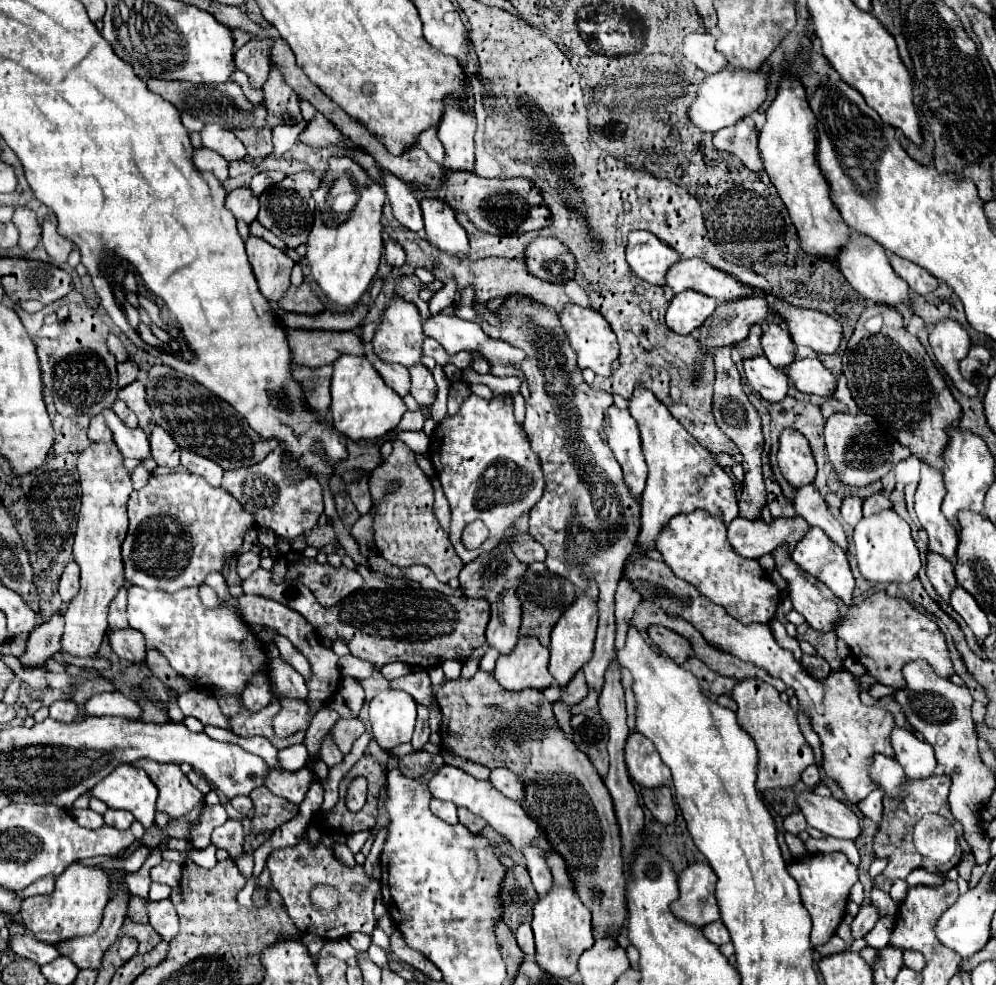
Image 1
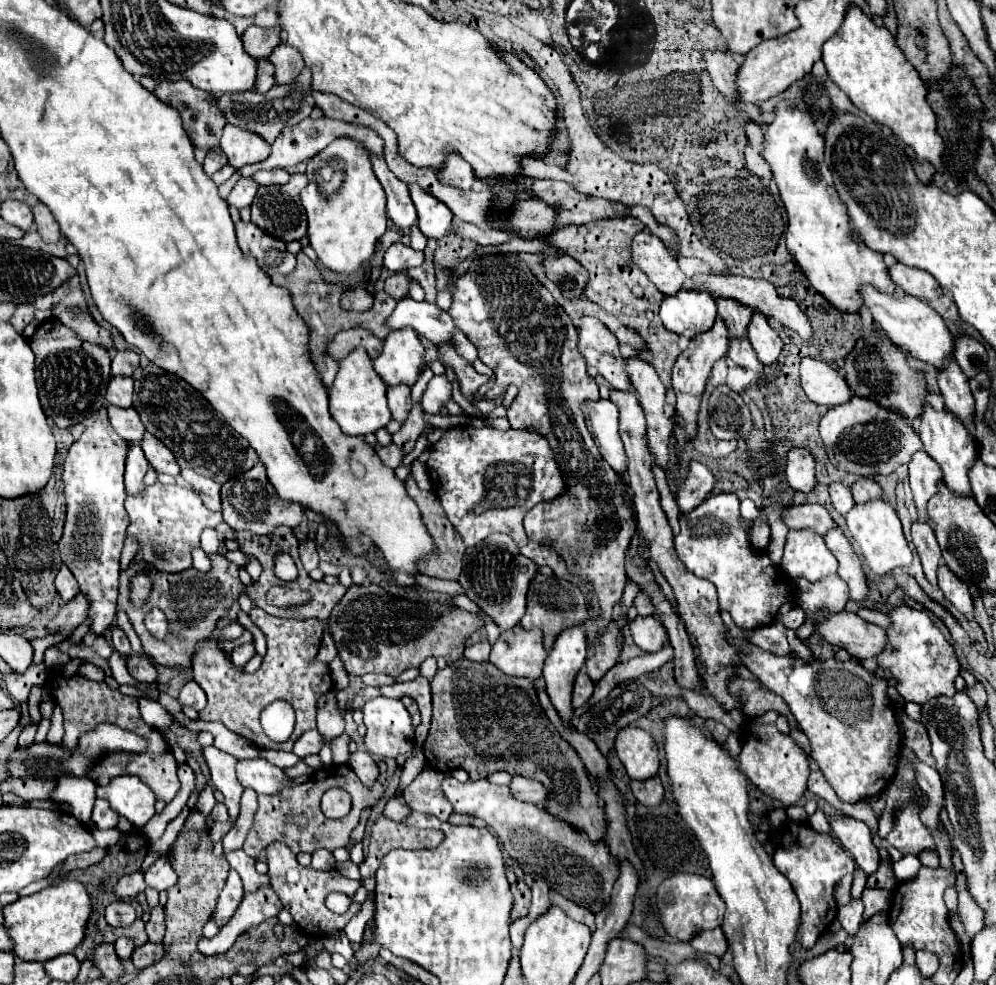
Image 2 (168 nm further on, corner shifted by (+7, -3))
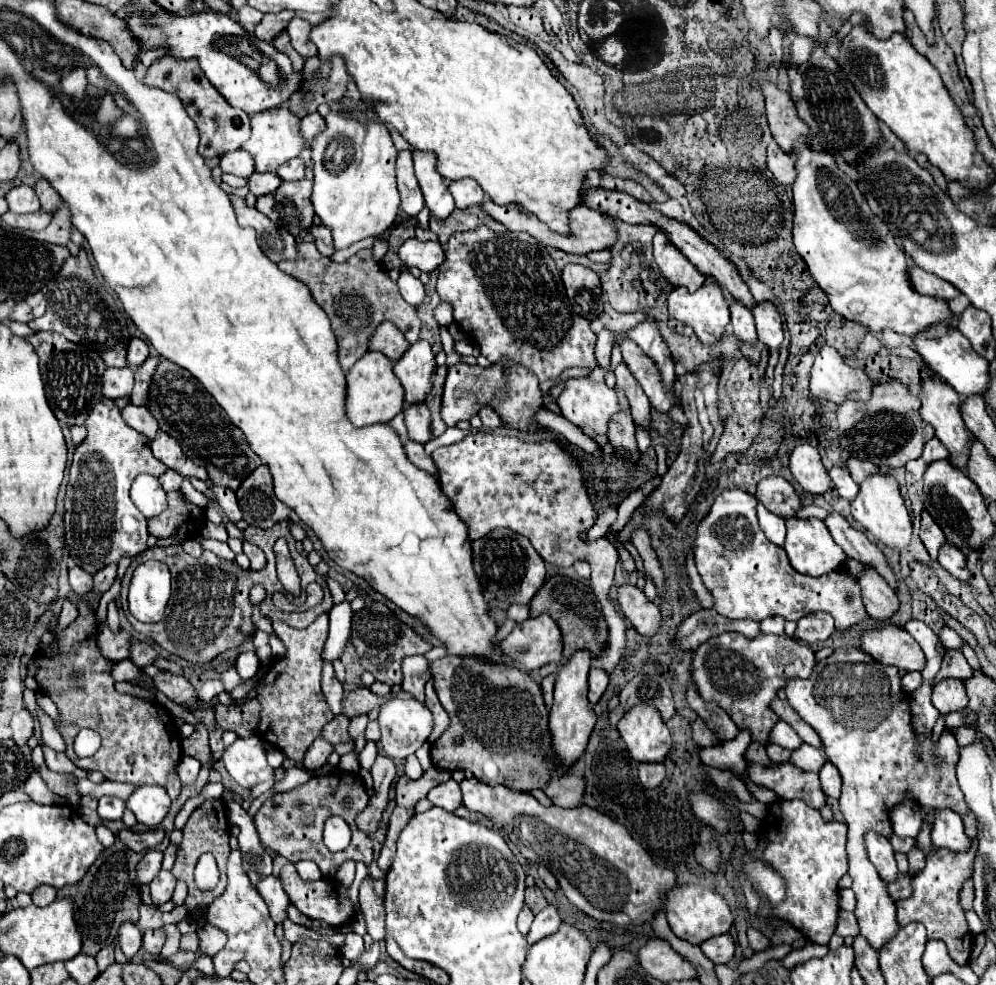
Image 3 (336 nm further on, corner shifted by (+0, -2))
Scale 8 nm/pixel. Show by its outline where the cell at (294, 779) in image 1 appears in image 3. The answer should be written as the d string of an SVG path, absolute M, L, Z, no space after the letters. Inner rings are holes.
M237 737L223 749L223 763L227 773L245 789L253 789L257 783L273 777L259 737Z

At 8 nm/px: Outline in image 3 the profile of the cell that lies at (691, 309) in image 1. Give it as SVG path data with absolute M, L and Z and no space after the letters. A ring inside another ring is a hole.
M705 283L695 293L675 287L669 295L669 315L693 327L703 345L717 343L731 321L727 299L717 283Z

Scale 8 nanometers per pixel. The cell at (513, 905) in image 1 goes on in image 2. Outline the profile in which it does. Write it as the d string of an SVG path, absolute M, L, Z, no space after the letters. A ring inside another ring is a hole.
M516 880L510 888L512 888L512 896L514 896L514 906L512 906L510 918L512 920L524 918L530 910L530 888L526 886L524 880Z

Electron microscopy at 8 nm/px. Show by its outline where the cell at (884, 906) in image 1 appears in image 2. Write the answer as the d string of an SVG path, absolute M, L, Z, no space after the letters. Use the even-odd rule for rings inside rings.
M881 862L879 869L868 877L866 887L892 890L897 884L897 879L891 868L892 863Z

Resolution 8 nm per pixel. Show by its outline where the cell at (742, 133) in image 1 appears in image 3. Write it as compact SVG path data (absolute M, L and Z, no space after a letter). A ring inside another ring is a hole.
M771 143L767 149L767 167L771 169L771 173L775 175L775 179L781 185L793 185L795 175L797 175L795 161L791 159L791 155L781 151L781 147L777 143Z

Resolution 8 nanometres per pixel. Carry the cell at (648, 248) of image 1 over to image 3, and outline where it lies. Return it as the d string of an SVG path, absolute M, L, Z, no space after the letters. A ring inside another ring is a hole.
M657 231L653 237L653 255L671 285L683 285L691 293L695 293L707 279L687 257L667 239L663 231Z

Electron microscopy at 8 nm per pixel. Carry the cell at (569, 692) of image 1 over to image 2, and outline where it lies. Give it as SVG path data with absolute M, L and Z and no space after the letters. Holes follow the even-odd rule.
M582 668L576 676L576 682L574 682L574 690L572 690L572 706L574 708L580 708L588 702L588 698L592 696L592 688L594 688L594 682L588 678L586 670Z

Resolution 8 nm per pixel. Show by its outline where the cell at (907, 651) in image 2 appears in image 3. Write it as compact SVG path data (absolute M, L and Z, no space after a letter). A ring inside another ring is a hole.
M947 679L947 681L941 681L939 685L933 687L933 705L943 715L965 709L967 701L969 699L965 693L965 685L959 679Z

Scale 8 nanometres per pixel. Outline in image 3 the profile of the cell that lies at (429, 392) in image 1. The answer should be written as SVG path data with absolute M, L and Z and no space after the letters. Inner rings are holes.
M509 357L499 359L491 367L479 367L467 363L457 363L449 367L443 389L443 409L441 409L441 417L447 423L447 427L455 427L459 421L469 421L473 415L479 413L481 407L495 409L495 413L505 421L505 425L509 429L515 429L517 433L535 433L547 429L545 425L533 419L535 413L545 407L537 377L527 367L515 363Z

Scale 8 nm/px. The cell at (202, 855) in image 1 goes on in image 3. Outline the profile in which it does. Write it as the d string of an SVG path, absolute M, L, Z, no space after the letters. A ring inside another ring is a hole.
M296 766L287 769L284 778L280 782L275 783L270 790L253 801L253 805L251 805L251 809L249 809L249 815L255 815L263 803L271 799L274 795L305 784L311 777L312 776L307 771L299 769Z

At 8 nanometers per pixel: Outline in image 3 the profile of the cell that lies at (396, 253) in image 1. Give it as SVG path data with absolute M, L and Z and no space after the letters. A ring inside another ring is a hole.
M407 239L401 249L399 257L403 265L409 267L419 267L421 271L435 271L443 261L445 261L445 251L439 241L419 241L419 239Z

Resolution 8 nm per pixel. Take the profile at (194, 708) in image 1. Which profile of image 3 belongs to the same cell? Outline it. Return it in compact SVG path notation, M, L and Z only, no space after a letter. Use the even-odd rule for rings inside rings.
M215 679L215 681L205 681L203 687L199 689L199 695L201 695L203 701L211 701L213 697L217 697L217 695L223 693L223 691L225 691L223 683L221 683L219 679Z

